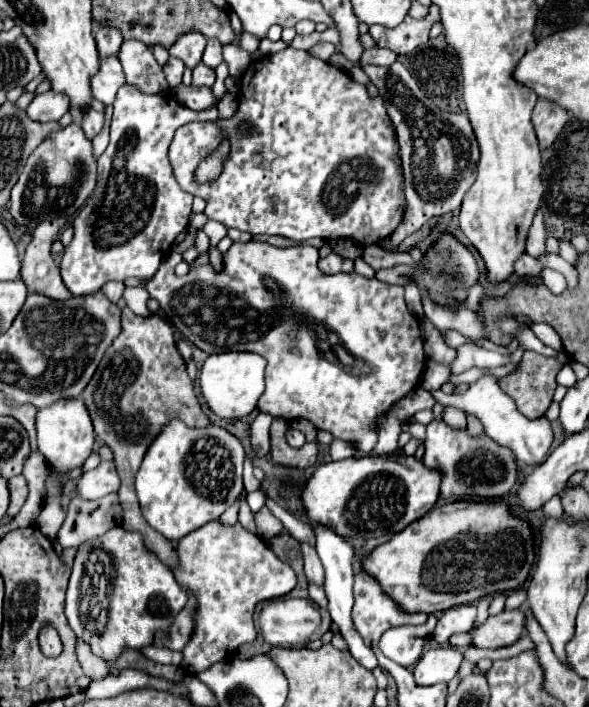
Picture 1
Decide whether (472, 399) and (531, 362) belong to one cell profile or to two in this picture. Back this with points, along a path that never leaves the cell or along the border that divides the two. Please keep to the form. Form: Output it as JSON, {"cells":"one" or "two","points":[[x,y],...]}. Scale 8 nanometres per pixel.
{"cells":"two","points":[[498,377],[498,385],[501,387],[501,390],[506,392],[515,401],[519,412],[523,416],[530,419],[543,416]]}

